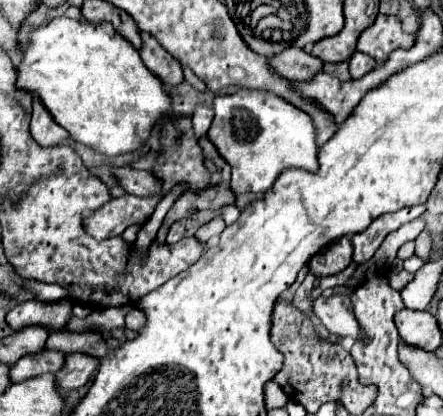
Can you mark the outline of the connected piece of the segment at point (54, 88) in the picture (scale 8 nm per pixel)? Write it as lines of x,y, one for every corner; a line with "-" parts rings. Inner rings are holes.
54,17
44,27
38,27
38,31
28,33
28,47
24,49
24,57
18,63
16,73
18,89
38,97
52,119
64,127
76,143
88,145
108,157
142,147
150,137
154,123
162,119
162,113
170,107
170,97
162,89
162,81
144,67
140,53
120,33
116,35
110,23

